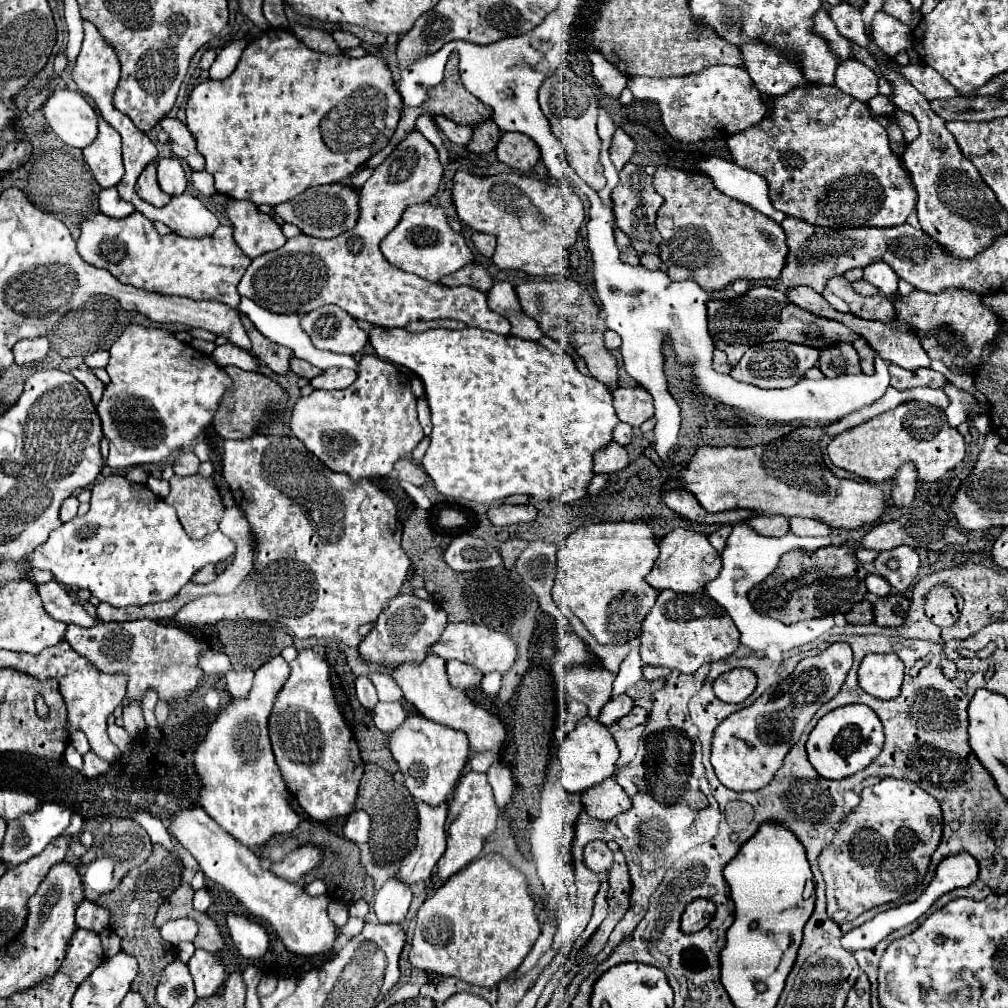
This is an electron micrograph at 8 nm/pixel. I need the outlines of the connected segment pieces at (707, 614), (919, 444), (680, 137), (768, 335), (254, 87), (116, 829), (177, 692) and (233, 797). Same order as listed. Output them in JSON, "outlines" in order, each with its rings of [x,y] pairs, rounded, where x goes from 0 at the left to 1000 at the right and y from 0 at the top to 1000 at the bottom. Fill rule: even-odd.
{"outlines":[[[[656,586],[636,622],[636,654],[646,662],[664,662],[676,668],[689,668],[697,658],[721,654],[733,640],[733,626],[723,608],[699,586],[670,588]]],[[[900,398],[830,434],[820,443],[824,459],[864,479],[884,477],[892,463],[906,459],[914,479],[930,477],[957,453],[955,432],[939,420],[936,406],[916,398]]],[[[725,64],[699,66],[697,70],[680,76],[624,76],[624,86],[630,98],[646,98],[654,104],[662,132],[676,142],[727,134],[745,124],[751,124],[761,112],[755,92],[751,90],[743,72]]],[[[747,285],[739,293],[725,299],[703,299],[701,309],[703,309],[703,332],[709,344],[721,352],[723,362],[731,362],[745,342],[759,338],[785,338],[809,346],[820,346],[834,338],[846,340],[848,336],[852,336],[852,332],[842,324],[830,318],[822,318],[818,314],[809,314],[807,311],[789,305],[781,297],[781,291],[769,285]]],[[[267,29],[265,33],[259,35],[259,39],[249,41],[245,45],[245,49],[239,55],[239,61],[235,63],[235,68],[225,78],[221,78],[221,80],[205,78],[205,80],[197,82],[189,90],[184,110],[186,110],[186,126],[188,126],[188,130],[195,138],[197,152],[203,156],[203,170],[213,176],[213,188],[217,191],[221,191],[221,193],[231,195],[231,197],[245,197],[245,199],[251,199],[255,203],[259,203],[259,201],[277,203],[277,201],[283,201],[283,199],[291,197],[293,193],[301,191],[307,186],[320,184],[320,182],[334,182],[334,180],[340,180],[342,176],[350,174],[356,164],[364,162],[364,158],[368,154],[376,152],[386,142],[386,138],[390,136],[390,132],[394,128],[394,122],[396,122],[396,116],[398,116],[398,108],[400,108],[398,94],[394,92],[392,82],[390,82],[390,76],[388,76],[388,70],[386,70],[384,63],[378,57],[374,57],[374,55],[362,55],[362,57],[350,59],[350,57],[336,57],[336,55],[320,55],[320,53],[314,53],[314,51],[307,49],[289,31],[283,31],[283,29]],[[318,124],[324,124],[326,128],[328,128],[328,124],[334,124],[332,134],[330,134],[330,130],[328,132],[320,132],[318,130]]],[[[96,811],[96,813],[86,813],[82,824],[90,826],[92,836],[90,838],[82,838],[78,832],[74,832],[66,844],[66,854],[74,856],[80,852],[80,848],[86,846],[86,842],[94,842],[96,850],[88,856],[88,858],[80,858],[80,872],[82,872],[82,880],[84,880],[84,892],[86,894],[94,894],[96,890],[112,884],[120,872],[134,862],[136,858],[140,858],[142,854],[146,854],[146,850],[150,848],[152,836],[148,832],[148,828],[144,826],[144,822],[140,818],[136,818],[130,813],[120,813],[120,811]]],[[[136,614],[126,618],[98,618],[94,622],[66,620],[64,636],[84,654],[88,654],[102,668],[124,668],[126,670],[126,693],[140,695],[146,684],[154,684],[158,693],[176,695],[188,691],[203,668],[197,660],[201,646],[209,644],[205,636],[195,634],[193,630],[174,622],[162,620],[150,614]]],[[[275,650],[253,666],[251,686],[243,693],[231,693],[207,721],[193,745],[193,763],[201,775],[199,801],[233,832],[257,848],[257,840],[275,826],[289,826],[297,809],[287,799],[287,787],[271,753],[265,711],[271,693],[287,672],[287,658]]]]}

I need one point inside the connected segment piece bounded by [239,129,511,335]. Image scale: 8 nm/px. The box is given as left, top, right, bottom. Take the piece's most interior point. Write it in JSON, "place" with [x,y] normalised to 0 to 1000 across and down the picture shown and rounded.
{"place":[347,268]}

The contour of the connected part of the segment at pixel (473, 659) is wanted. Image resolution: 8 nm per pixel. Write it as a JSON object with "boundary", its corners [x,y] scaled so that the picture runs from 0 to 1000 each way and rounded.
{"boundary":[[[445,618],[443,624],[439,626],[438,634],[428,642],[428,648],[439,652],[441,656],[453,654],[457,658],[469,660],[479,668],[503,668],[515,650],[515,640],[505,628],[491,626],[483,620],[473,620],[473,618]]]}

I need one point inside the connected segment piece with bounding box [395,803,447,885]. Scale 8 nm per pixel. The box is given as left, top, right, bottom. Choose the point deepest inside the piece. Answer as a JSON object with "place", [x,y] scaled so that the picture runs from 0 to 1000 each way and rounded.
{"place":[415,859]}

